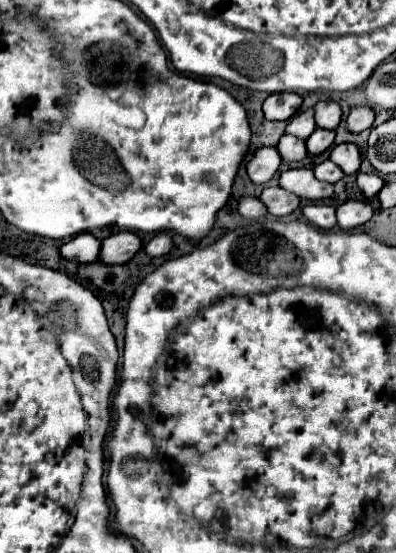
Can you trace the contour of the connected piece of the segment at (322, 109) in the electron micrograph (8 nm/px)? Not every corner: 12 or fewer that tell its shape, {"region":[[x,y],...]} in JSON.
{"region":[[322,100],[314,106],[318,128],[334,130],[342,110],[338,102]]}

